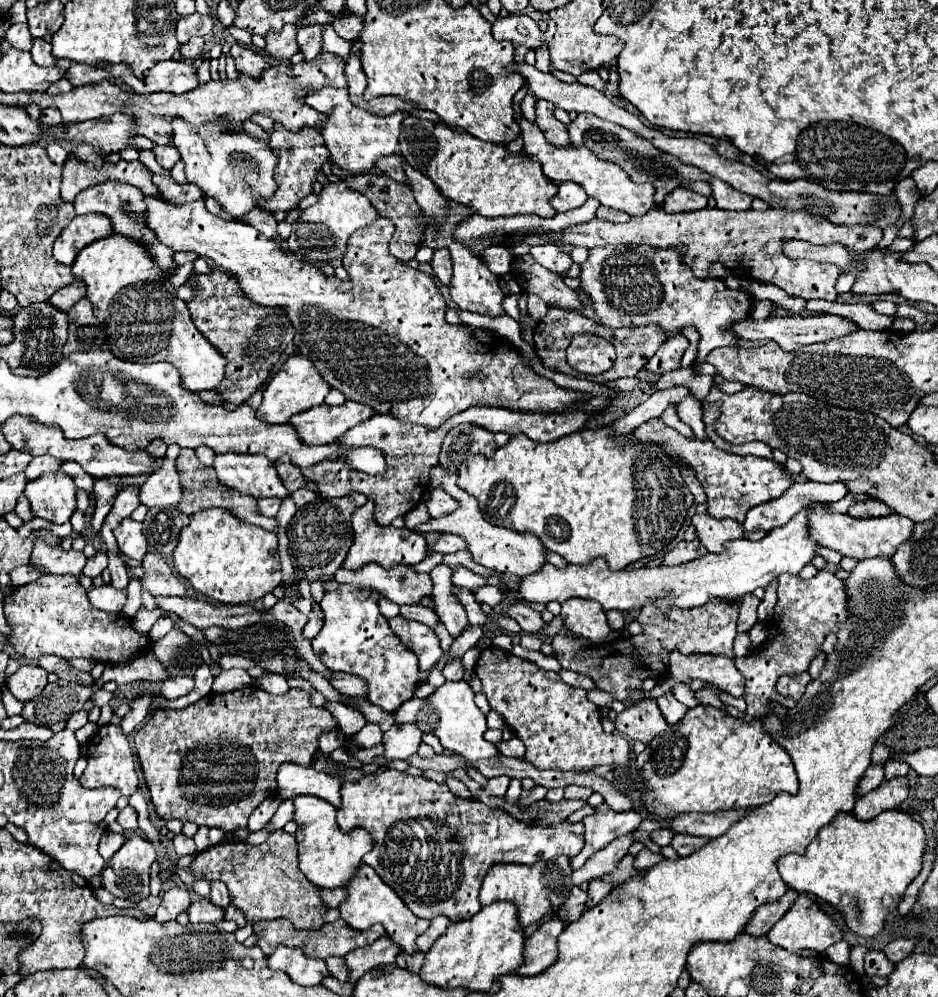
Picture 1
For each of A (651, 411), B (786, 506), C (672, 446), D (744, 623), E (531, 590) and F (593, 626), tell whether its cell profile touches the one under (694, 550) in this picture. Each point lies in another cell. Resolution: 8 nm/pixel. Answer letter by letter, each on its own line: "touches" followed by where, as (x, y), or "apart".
A: apart
B: apart
C: apart
D: apart
E: touches (685, 562)
F: apart

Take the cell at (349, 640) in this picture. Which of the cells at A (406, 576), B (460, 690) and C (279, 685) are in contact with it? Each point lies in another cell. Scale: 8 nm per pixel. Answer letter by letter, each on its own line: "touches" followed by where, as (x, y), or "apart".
A: touches (356, 585)
B: touches (403, 702)
C: apart

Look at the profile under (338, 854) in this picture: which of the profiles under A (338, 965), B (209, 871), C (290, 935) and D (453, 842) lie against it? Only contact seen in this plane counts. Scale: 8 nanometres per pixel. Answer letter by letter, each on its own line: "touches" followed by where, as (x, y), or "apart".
A: apart
B: touches (299, 867)
C: apart
D: touches (354, 828)

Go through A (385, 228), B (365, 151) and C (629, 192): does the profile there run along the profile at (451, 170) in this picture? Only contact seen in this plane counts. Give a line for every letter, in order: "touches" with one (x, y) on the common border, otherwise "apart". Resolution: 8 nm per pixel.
A: apart
B: touches (399, 134)
C: touches (542, 170)

